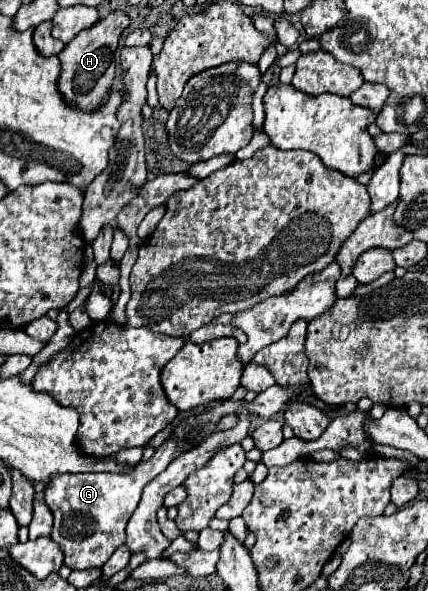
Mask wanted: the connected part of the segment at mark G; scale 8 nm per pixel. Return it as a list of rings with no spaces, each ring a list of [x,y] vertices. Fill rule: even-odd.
[[[167,438],[153,454],[151,460],[139,462],[129,474],[59,474],[53,476],[51,484],[45,488],[45,502],[55,516],[55,526],[51,538],[61,546],[65,560],[63,564],[71,570],[83,568],[101,568],[109,556],[125,544],[125,526],[131,514],[135,512],[143,488],[157,474],[161,474],[167,464],[177,456],[175,440]],[[79,534],[79,536],[67,536]]]

